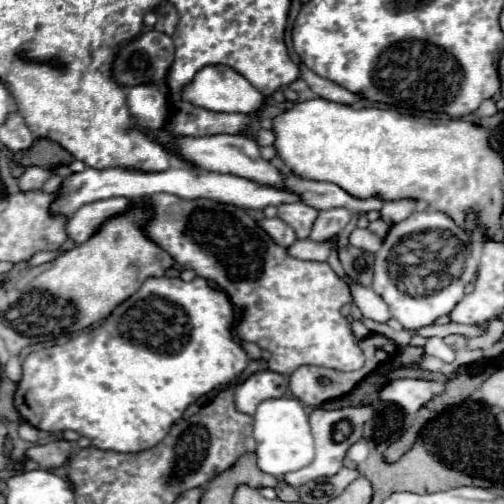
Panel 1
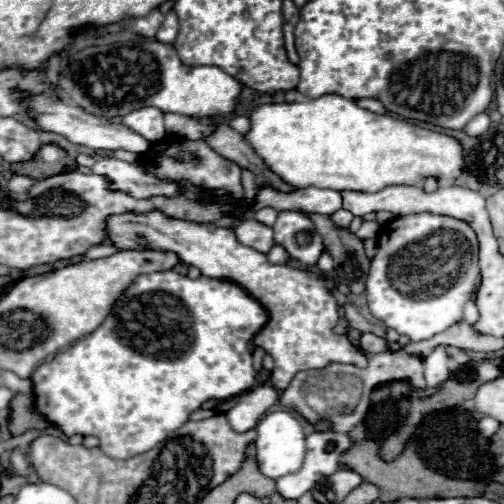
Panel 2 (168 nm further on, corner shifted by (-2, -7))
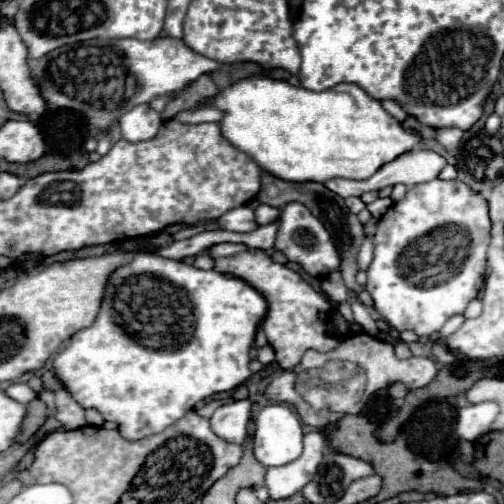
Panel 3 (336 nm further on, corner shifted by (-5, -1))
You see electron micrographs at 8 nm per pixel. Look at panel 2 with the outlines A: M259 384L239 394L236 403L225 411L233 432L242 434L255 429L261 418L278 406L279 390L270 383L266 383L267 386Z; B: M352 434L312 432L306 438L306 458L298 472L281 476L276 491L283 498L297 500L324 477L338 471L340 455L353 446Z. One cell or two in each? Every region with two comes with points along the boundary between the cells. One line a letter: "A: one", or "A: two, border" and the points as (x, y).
A: one
B: one

